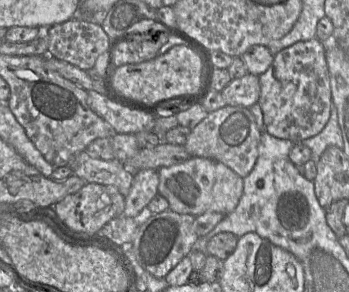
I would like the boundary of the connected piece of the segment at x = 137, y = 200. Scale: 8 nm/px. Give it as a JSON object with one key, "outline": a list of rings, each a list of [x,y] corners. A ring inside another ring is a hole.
{"outline":[[[145,169],[134,173],[130,192],[125,197],[123,216],[140,219],[147,213],[147,205],[158,194],[159,173]]]}

